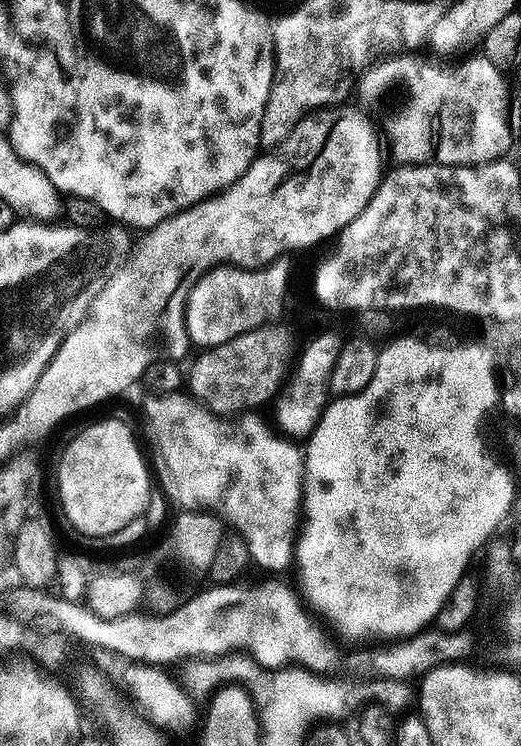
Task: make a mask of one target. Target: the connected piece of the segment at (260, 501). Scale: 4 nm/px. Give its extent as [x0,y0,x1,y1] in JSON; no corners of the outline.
[144,391,306,574]

